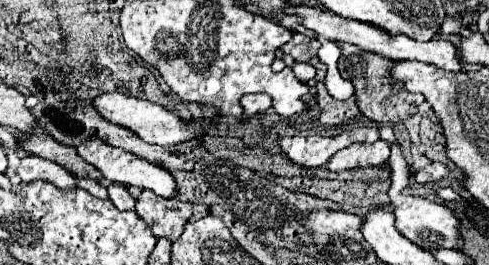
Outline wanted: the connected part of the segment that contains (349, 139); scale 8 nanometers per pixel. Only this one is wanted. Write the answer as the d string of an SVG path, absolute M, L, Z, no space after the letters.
M361 126L361 128L351 128L345 130L343 134L335 138L325 138L325 136L293 136L293 138L279 138L279 146L285 152L291 162L305 166L305 168L319 168L325 166L327 160L339 152L341 148L347 148L355 142L367 142L367 138L379 140L379 130L371 126Z

